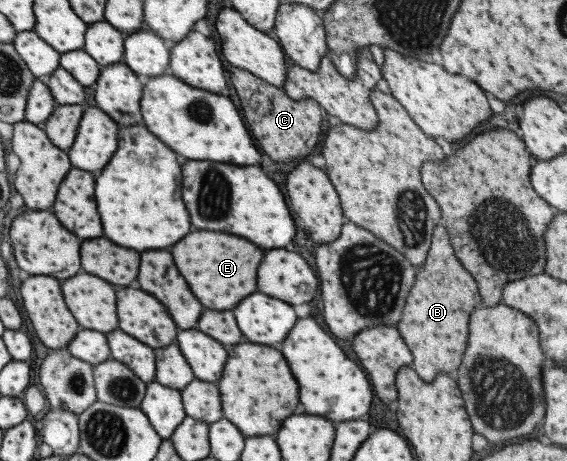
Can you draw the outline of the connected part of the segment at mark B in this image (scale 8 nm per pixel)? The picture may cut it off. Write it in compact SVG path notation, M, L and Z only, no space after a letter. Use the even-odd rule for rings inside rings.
M436 225L428 253L424 263L416 267L415 280L406 296L400 323L396 325L406 348L411 351L410 366L421 381L430 383L437 373L453 376L466 347L468 318L477 305L482 303L474 278L454 255L446 229Z

